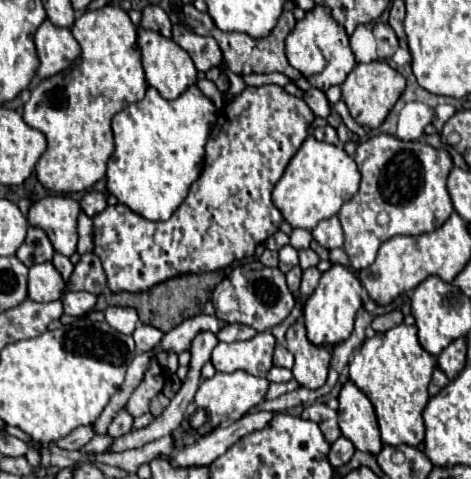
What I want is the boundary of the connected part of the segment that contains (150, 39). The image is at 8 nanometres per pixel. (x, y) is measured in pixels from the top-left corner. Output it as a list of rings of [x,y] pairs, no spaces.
[[[136,27],[136,47],[138,51],[142,53],[142,67],[144,67],[144,73],[148,69],[148,85],[156,87],[160,91],[160,95],[164,99],[176,99],[180,97],[190,85],[196,83],[196,69],[194,69],[194,63],[190,59],[190,55],[180,47],[176,45],[172,39],[166,39],[162,37],[160,33],[154,33],[150,29],[142,29],[142,27]]]

